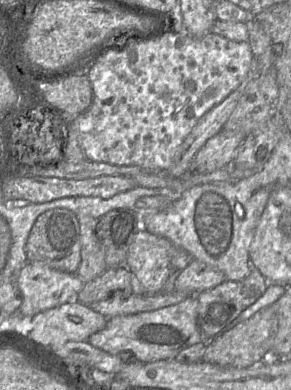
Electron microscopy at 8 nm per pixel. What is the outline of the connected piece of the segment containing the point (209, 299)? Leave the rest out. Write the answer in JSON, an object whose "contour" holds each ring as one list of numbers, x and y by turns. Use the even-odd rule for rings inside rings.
{"contour":[[251,270,250,274,242,281,228,281,195,294,198,299,197,325,202,334,201,343,209,343,225,331,225,327,233,322,245,309,255,303,267,290,270,282,258,270]]}

